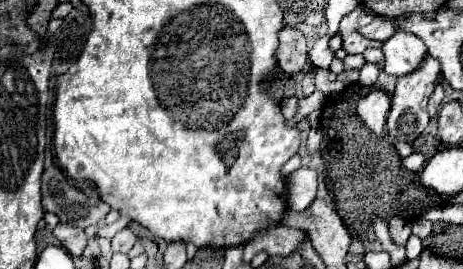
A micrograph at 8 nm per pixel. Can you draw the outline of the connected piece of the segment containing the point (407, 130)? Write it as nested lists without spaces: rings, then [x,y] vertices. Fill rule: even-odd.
[[[427,54],[423,64],[419,64],[419,68],[415,72],[397,78],[397,86],[395,86],[393,100],[391,100],[391,110],[387,114],[387,132],[389,132],[389,136],[393,136],[395,140],[411,144],[425,130],[425,126],[429,122],[427,100],[429,100],[433,88],[437,86],[439,76],[441,76],[439,60],[431,58],[431,54]]]

